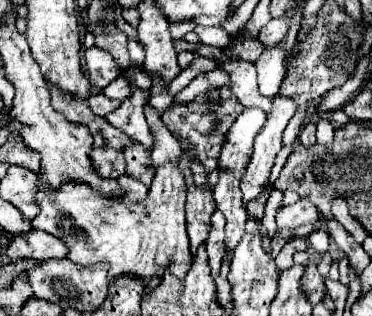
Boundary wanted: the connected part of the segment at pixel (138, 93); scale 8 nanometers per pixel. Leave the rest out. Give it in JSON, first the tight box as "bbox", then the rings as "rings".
{"bbox":[106,84,152,148],"rings":[[[130,84],[130,97],[120,104],[116,112],[107,115],[106,120],[124,134],[128,134],[130,138],[142,142],[146,148],[152,148],[152,136],[148,130],[148,122],[144,118],[144,104],[148,96],[149,98],[151,96],[149,89],[143,90]]]}

